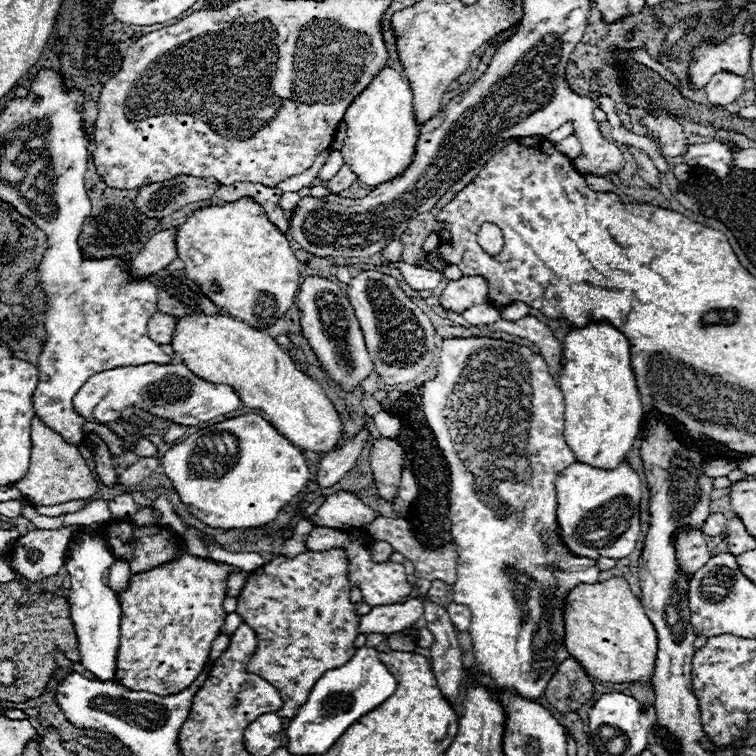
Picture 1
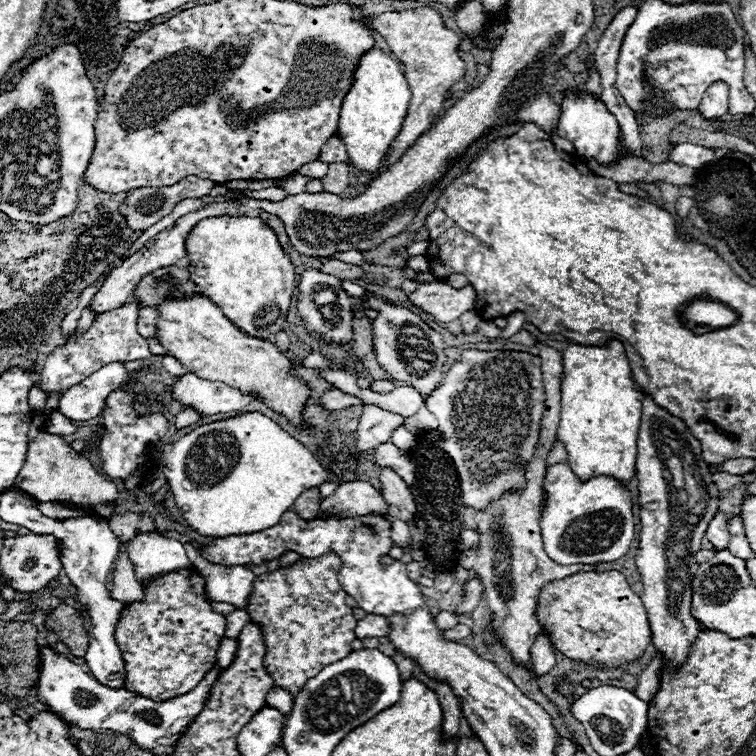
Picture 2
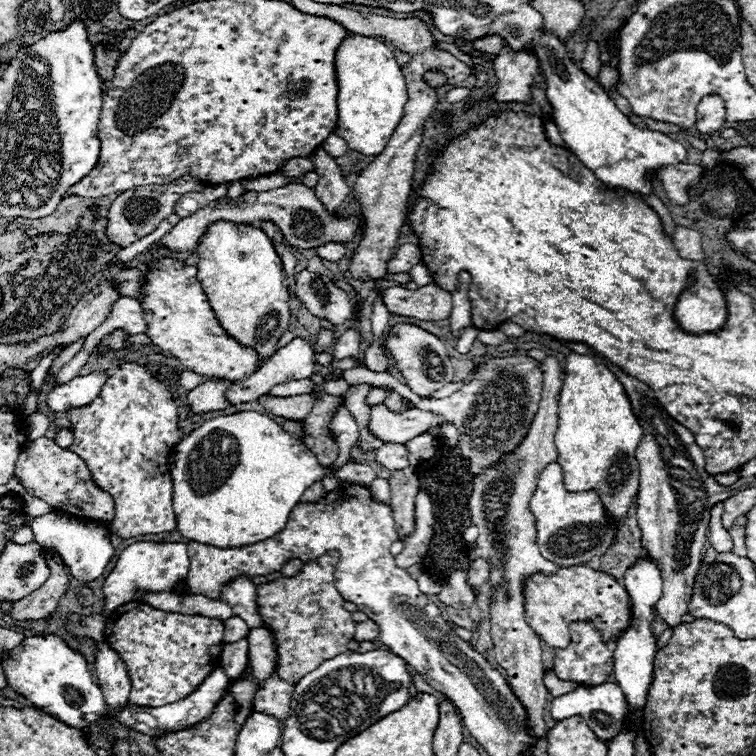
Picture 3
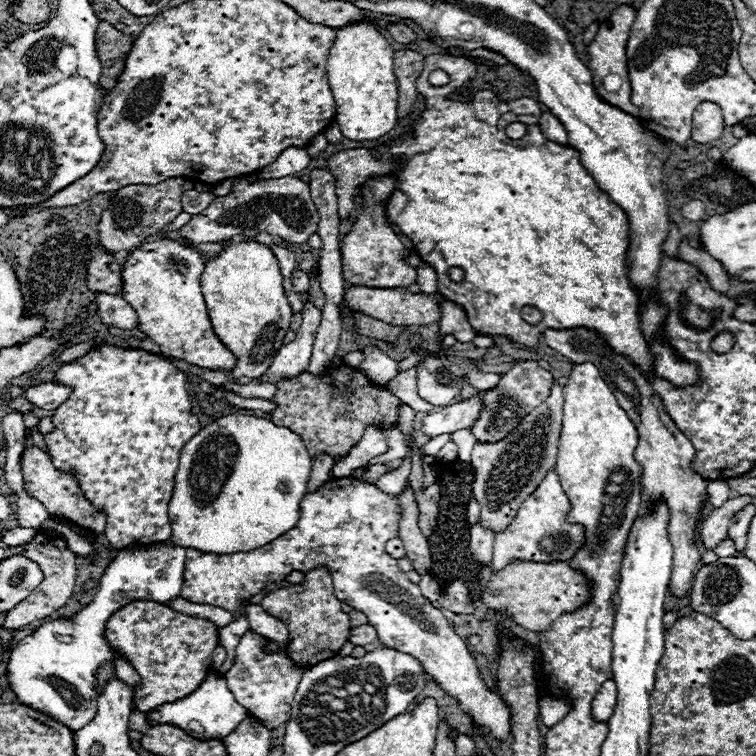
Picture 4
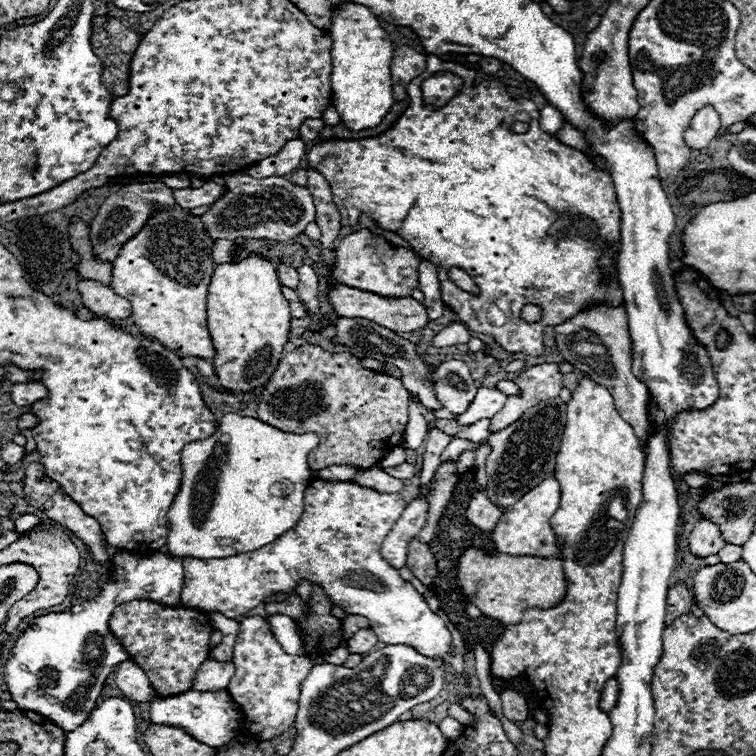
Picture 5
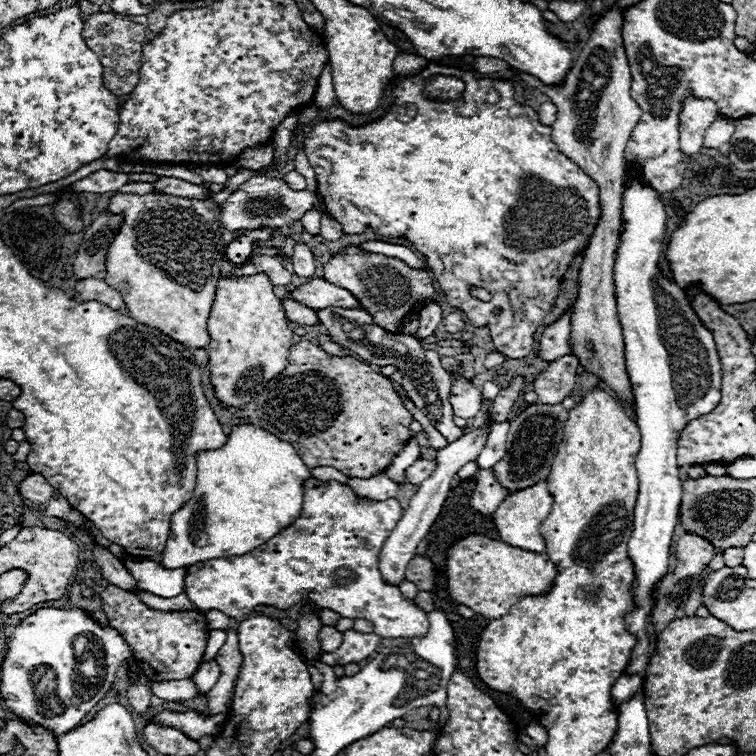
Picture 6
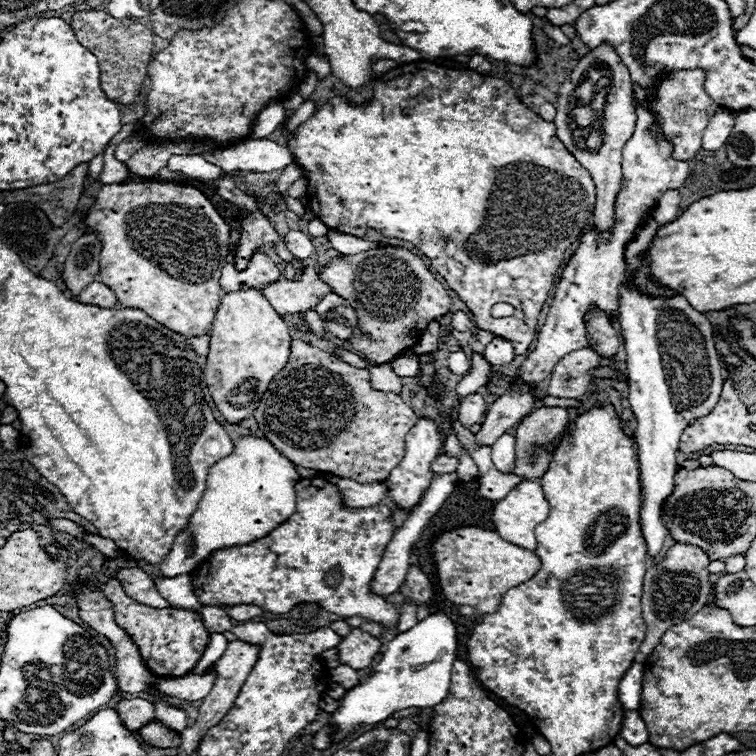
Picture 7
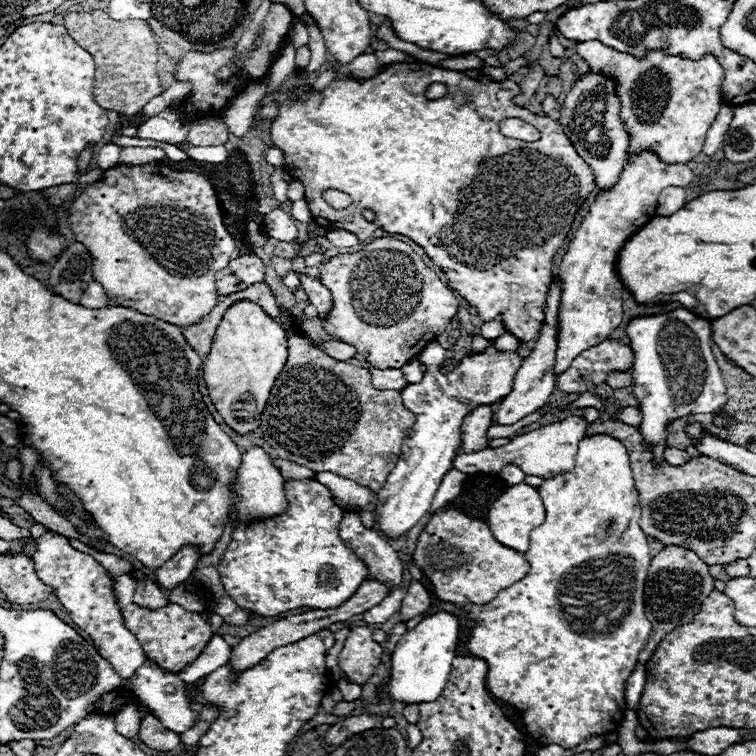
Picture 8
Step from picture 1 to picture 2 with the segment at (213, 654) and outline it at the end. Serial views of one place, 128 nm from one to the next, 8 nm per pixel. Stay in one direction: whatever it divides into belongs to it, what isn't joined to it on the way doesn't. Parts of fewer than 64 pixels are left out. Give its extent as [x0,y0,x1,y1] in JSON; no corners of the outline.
[216,638,238,668]

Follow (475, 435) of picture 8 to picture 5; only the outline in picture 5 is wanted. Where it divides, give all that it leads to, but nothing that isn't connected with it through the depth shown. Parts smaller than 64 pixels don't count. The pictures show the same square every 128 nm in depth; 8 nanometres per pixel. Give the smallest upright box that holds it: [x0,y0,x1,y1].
[434,360,476,414]

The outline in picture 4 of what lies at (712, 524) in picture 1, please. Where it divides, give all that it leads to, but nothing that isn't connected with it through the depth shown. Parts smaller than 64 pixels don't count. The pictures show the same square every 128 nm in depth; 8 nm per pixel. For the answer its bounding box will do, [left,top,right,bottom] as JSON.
[708,480,738,558]

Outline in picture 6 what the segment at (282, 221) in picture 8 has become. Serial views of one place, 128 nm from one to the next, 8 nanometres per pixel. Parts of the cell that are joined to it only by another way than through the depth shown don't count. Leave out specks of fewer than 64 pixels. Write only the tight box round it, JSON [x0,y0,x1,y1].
[294,244,314,278]

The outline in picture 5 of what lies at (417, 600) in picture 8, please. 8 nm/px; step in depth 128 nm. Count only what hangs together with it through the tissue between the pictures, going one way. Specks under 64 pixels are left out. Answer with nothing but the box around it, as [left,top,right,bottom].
[406,538,438,584]

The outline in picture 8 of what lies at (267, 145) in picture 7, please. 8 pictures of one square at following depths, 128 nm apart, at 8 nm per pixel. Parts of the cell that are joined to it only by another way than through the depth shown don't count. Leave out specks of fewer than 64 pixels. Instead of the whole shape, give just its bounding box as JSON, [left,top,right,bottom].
[186,146,284,168]

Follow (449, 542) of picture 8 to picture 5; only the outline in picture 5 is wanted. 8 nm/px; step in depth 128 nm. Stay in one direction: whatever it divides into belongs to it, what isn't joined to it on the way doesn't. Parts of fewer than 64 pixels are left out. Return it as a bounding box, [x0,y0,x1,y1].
[458,550,566,624]

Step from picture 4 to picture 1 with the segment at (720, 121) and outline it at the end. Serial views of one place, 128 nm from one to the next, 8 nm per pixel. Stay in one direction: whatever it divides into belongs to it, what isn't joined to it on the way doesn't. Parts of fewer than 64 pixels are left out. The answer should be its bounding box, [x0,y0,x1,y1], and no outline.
[706,72,744,106]

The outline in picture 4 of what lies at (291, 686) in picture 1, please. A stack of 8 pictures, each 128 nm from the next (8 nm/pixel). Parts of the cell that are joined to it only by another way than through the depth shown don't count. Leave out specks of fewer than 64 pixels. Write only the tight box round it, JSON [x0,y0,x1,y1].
[260,566,350,668]

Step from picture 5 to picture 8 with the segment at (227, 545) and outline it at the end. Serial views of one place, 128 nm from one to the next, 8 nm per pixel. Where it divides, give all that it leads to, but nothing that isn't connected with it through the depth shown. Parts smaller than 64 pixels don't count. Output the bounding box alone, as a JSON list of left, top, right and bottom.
[156,446,288,590]

